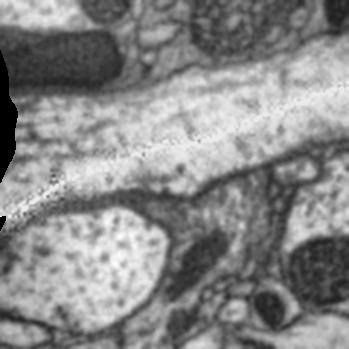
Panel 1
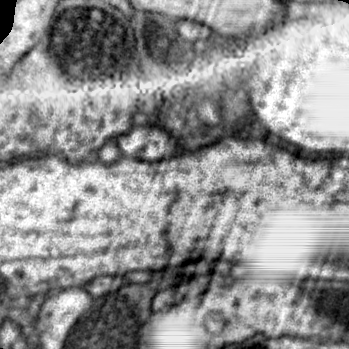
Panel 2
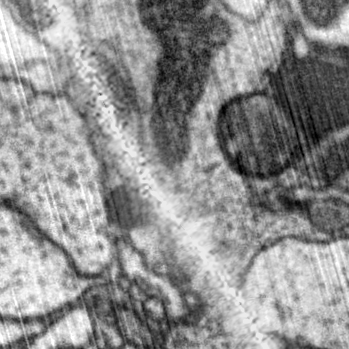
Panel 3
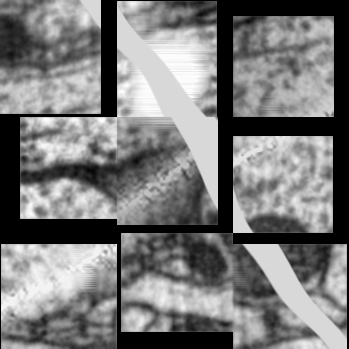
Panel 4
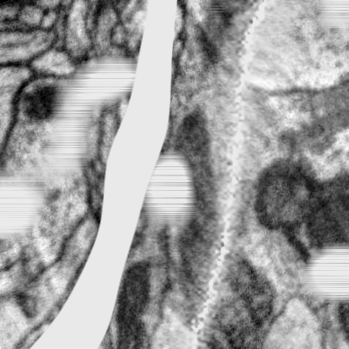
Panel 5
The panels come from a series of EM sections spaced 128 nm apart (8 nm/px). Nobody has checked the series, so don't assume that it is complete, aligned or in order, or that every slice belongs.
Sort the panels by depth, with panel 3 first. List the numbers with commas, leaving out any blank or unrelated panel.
3, 5, 1, 4, 2

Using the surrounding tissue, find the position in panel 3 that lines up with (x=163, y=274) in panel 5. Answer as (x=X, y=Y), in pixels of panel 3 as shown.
(x=132, y=105)

